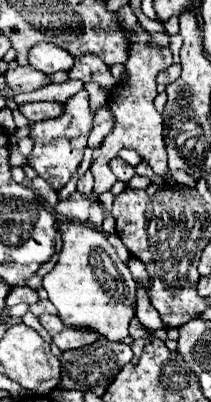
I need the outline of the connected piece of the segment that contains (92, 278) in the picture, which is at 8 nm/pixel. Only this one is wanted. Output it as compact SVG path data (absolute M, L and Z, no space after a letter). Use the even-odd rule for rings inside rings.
M60 220L58 232L62 236L62 250L52 272L44 276L44 288L48 300L56 306L60 320L66 326L92 328L106 340L120 342L128 336L128 324L134 318L136 304L136 282L132 280L128 266L118 258L116 250L106 240L106 234L84 226L78 220ZM106 262L114 264L106 266Z

